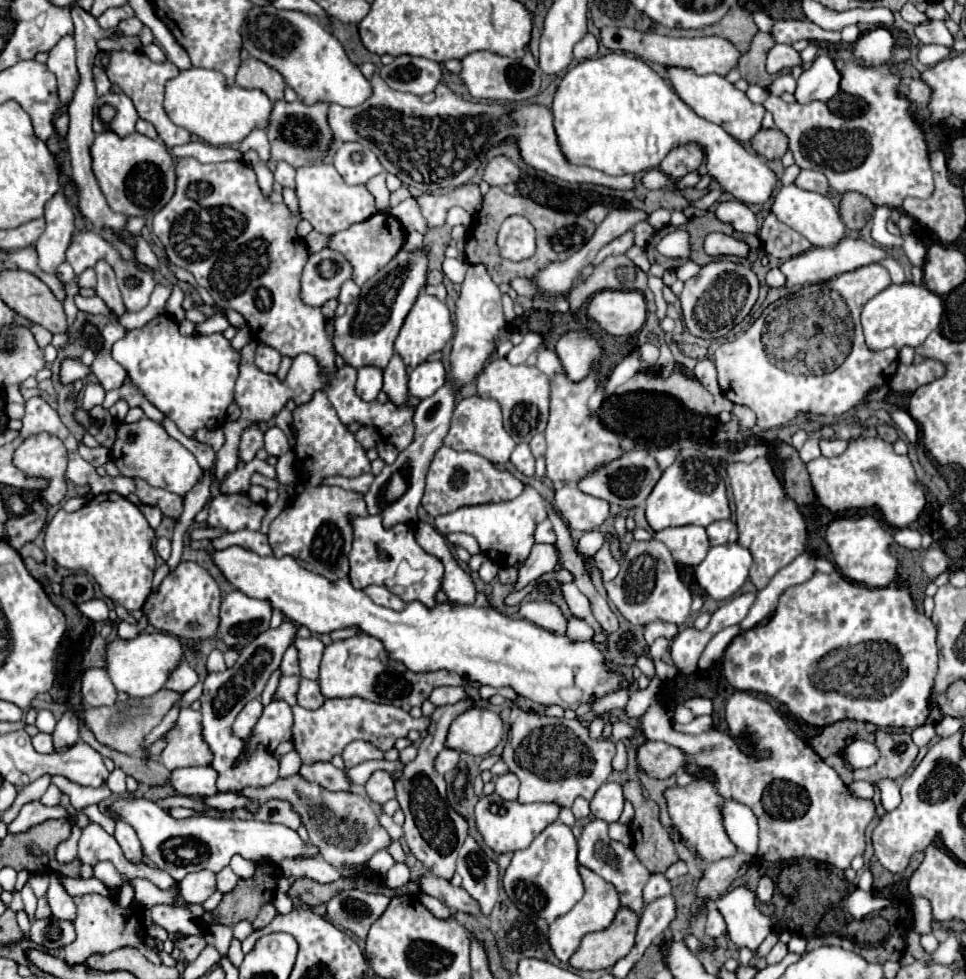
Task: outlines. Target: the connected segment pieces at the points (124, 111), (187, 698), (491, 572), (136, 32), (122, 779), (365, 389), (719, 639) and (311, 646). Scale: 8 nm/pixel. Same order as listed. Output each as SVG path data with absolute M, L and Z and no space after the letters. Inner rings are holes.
M110 92L110 94L104 94L96 100L96 106L94 106L94 134L102 134L102 132L116 132L118 136L128 136L134 132L134 124L138 120L138 114L136 114L136 108L132 104L132 100L122 94L122 92ZM104 104L110 104L114 110L116 110L116 116L112 118L110 124L102 124L100 118L98 118L98 108L104 106Z
M198 682L194 685L194 688L190 688L184 696L182 696L182 700L180 700L180 704L186 708L186 706L190 706L194 700L198 700L203 692L203 683Z
M486 558L486 560L482 562L478 574L480 574L480 578L482 578L484 582L492 582L492 580L496 578L496 574L498 574L498 564L494 564L494 562L490 562L490 560Z
M130 18L130 20L124 20L120 22L118 30L124 34L124 36L140 36L144 24L138 20L138 18Z
M116 768L116 770L110 774L106 786L108 786L114 794L124 794L124 792L126 792L126 774L124 774L120 768Z
M374 366L358 368L356 394L358 394L362 400L366 400L366 402L376 400L380 388L382 388L382 370L378 370L378 368L374 368Z
M730 626L730 628L724 628L722 632L718 632L710 642L708 646L704 648L700 660L698 660L698 668L700 670L708 670L714 662L718 662L726 650L726 646L732 642L734 638L734 632L740 632L738 626Z
M296 638L294 646L298 650L300 676L308 680L318 680L318 668L320 668L324 644L318 638Z

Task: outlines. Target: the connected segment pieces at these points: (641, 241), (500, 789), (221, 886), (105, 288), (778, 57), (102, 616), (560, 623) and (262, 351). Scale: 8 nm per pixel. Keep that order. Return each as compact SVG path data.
M642 220L634 226L634 232L636 232L636 246L646 248L658 230L654 226L650 226L646 220Z
M508 772L508 774L502 774L496 778L496 794L504 800L516 800L518 788L520 788L520 782L518 782L516 774Z
M224 868L222 872L218 872L216 874L216 884L218 884L218 890L222 892L222 894L226 894L226 892L230 892L234 886L236 886L236 882L238 882L238 876L232 872L232 868Z
M104 260L96 264L96 274L98 274L98 286L96 286L96 294L106 302L106 306L122 316L126 312L126 306L122 302L122 296L120 296L120 290L116 286L116 278L114 278L114 270L110 268L110 264L106 264Z
M776 44L770 52L768 52L768 62L766 62L766 70L770 74L776 74L780 72L782 68L792 68L796 64L802 64L800 62L800 54L792 48L792 46L786 46L786 44Z
M93 598L88 600L88 602L84 602L84 604L77 605L77 607L92 622L103 622L109 618L110 610L103 599Z
M540 600L540 602L528 602L520 606L520 616L534 622L536 626L554 632L554 634L566 634L566 622L568 618L564 612L552 602L552 600Z
M258 342L258 348L256 348L256 366L266 372L266 374L276 374L278 368L280 368L280 360L282 356L270 348L270 346L264 346Z

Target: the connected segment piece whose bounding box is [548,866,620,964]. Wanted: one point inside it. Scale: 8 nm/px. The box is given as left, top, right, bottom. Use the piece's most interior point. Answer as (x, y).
(596, 910)

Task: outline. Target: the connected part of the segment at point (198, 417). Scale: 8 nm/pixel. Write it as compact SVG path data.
M158 316L138 330L126 332L126 336L112 346L112 358L128 372L130 382L150 400L166 418L170 418L178 430L194 438L194 432L208 426L222 426L226 422L226 408L234 400L234 382L238 378L240 352L236 352L222 334L212 336L182 336L178 324L168 316Z

